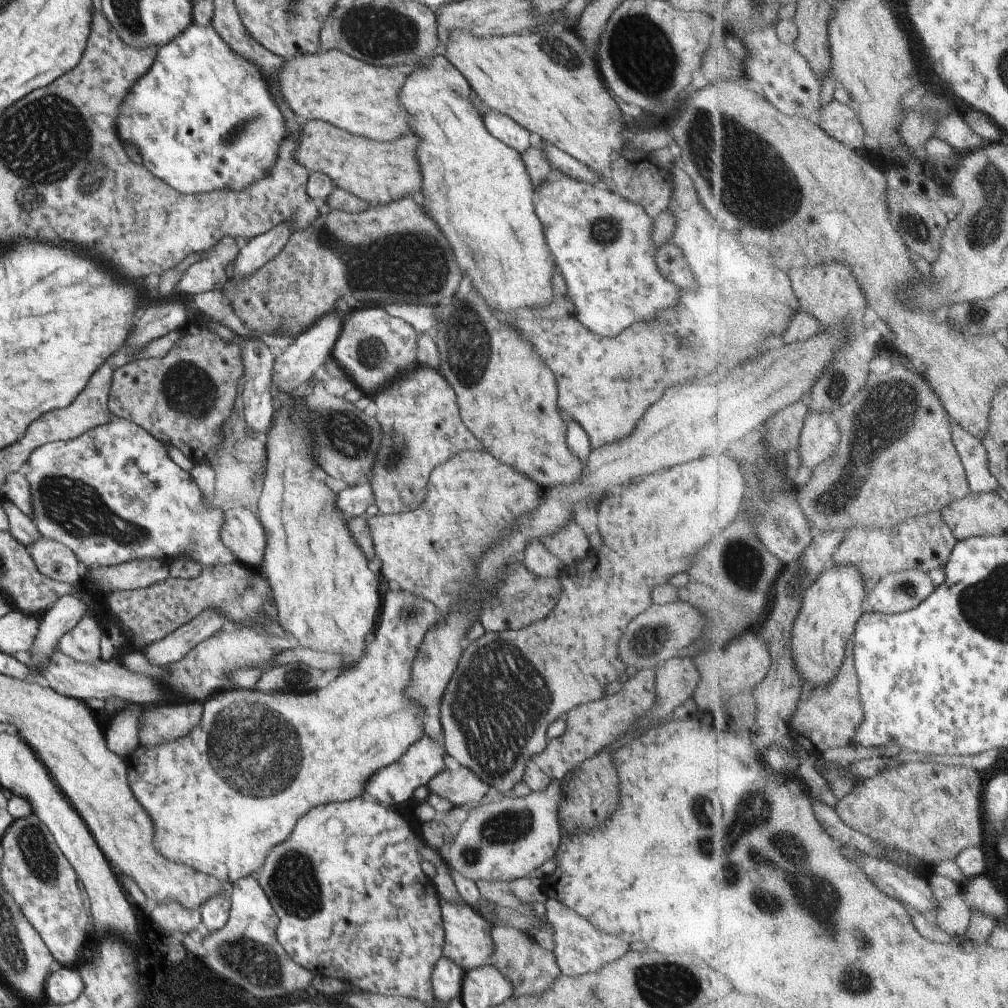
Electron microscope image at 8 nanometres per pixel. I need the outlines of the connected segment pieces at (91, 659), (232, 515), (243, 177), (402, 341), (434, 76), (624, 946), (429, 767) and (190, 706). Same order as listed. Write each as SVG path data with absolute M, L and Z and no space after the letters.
M84 616L68 632L60 636L58 648L80 664L94 664L102 654L102 630L94 616Z
M240 505L224 511L224 526L220 540L228 550L251 568L257 569L266 550L266 532L259 517Z
M193 23L180 36L166 45L161 45L149 71L141 79L138 79L138 82L130 88L130 92L124 96L123 104L118 110L118 118L116 118L116 130L118 130L118 136L123 144L128 144L137 149L143 165L156 178L168 184L170 188L174 188L176 192L187 195L208 194L212 190L234 190L234 192L238 192L242 188L248 188L252 182L270 176L272 166L278 158L282 140L286 140L284 138L286 136L285 118L273 98L272 88L271 76L262 76L262 72L252 62L246 62L240 54L234 54L212 24L202 27Z
M382 306L368 307L350 312L331 356L363 394L373 396L391 384L398 374L416 368L417 342L417 332L408 321L390 316Z
M436 54L432 57L432 60L427 59L424 63L416 65L416 70L406 78L404 86L400 88L400 104L406 108L406 122L408 122L408 128L410 133L416 134L420 138L420 144L416 148L416 162L420 166L420 174L422 174L422 190L411 196L415 202L418 202L422 206L422 210L428 212L428 216L436 222L436 226L440 228L440 232L446 236L446 240L450 242L452 250L456 252L454 257L458 262L458 268L462 272L464 278L470 278L470 284L472 288L476 288L480 292L480 296L484 298L484 302L503 317L509 317L509 319L515 319L514 313L518 308L542 308L542 306L548 306L552 304L554 300L554 274L556 274L556 266L554 266L554 260L552 260L552 252L546 244L546 238L544 238L544 228L538 220L538 216L534 214L534 204L532 204L532 194L534 194L534 184L524 168L524 161L521 154L518 154L514 148L506 146L504 142L500 142L497 138L494 138L485 127L482 114L479 110L476 110L476 106L472 104L470 96L472 94L472 88L465 76L442 54Z
M548 898L544 906L547 920L552 926L555 938L552 954L556 958L556 964L558 964L560 972L566 976L574 976L576 978L576 976L582 976L586 972L596 972L604 964L611 963L624 956L630 948L629 944L624 942L622 938L606 934L606 932L600 932L586 918L582 918L574 910L566 908L564 904L560 904L556 899Z
M422 735L422 738L412 744L398 762L394 762L394 764L375 771L374 776L370 776L370 780L368 780L368 784L366 784L362 795L373 796L378 802L381 802L387 807L402 804L413 796L414 790L418 786L427 785L430 782L430 778L436 776L438 772L446 770L444 758L446 758L444 745L442 746L434 738L428 738L428 736Z
M166 702L162 705L152 704L145 707L140 714L140 730L138 730L140 744L142 746L158 746L162 744L164 747L170 743L170 740L175 742L180 736L186 736L194 726L200 724L203 714L203 704L185 702Z

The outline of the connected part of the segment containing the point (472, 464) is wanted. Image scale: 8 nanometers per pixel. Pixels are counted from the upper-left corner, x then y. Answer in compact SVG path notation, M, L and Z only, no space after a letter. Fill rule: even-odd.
M464 451L454 454L450 460L432 470L426 498L416 510L394 515L378 515L366 520L370 530L373 551L380 560L380 577L396 582L402 591L412 592L430 600L438 610L447 615L454 610L456 602L466 602L466 594L476 582L476 562L478 558L500 540L502 534L508 534L510 526L518 516L536 510L542 502L544 489L500 462L490 451Z

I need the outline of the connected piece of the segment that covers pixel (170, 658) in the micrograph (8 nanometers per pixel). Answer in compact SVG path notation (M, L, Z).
M204 610L185 625L181 625L169 635L148 645L142 652L146 660L154 666L172 665L182 660L190 650L212 636L228 621L218 610Z

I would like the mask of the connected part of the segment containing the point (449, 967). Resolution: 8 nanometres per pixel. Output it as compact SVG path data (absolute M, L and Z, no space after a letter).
M440 958L438 968L432 974L432 990L440 1004L450 1004L462 990L462 970L452 960Z

